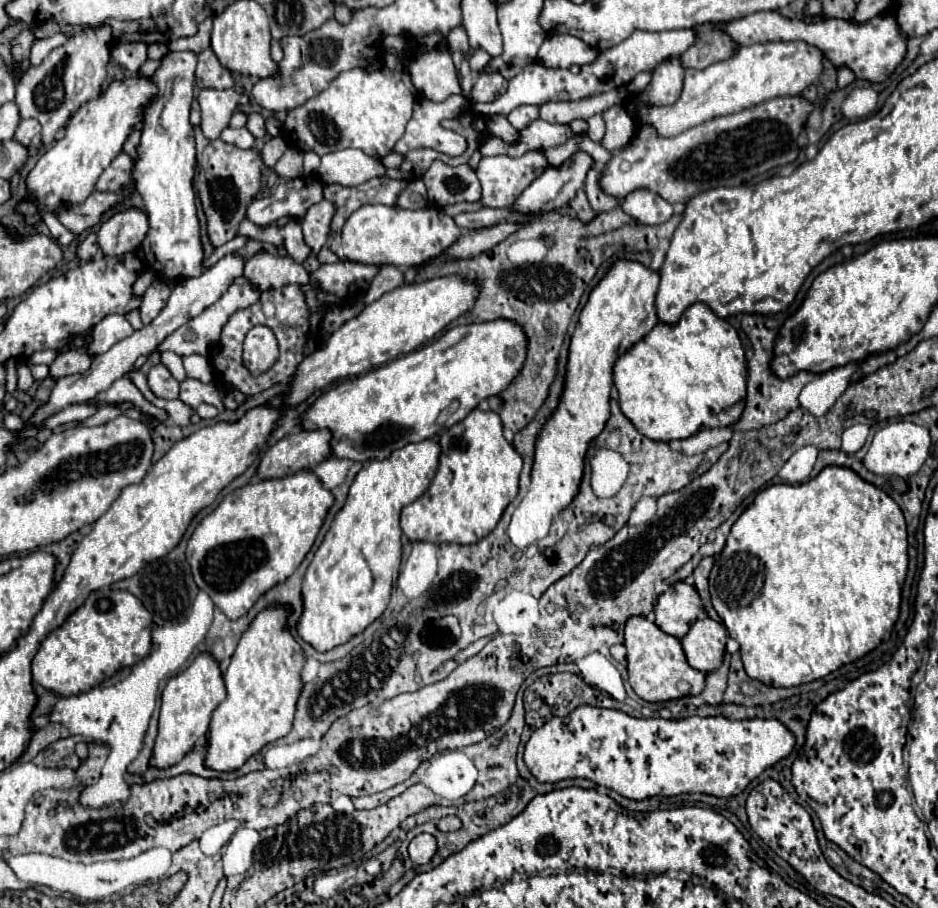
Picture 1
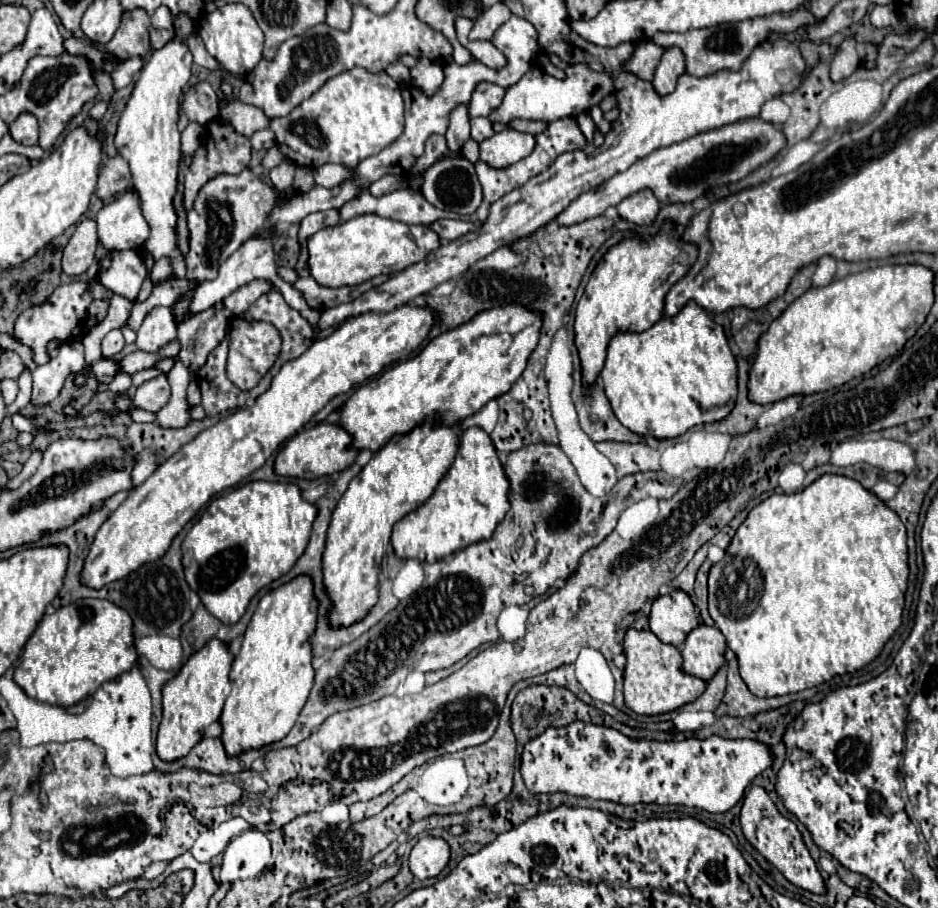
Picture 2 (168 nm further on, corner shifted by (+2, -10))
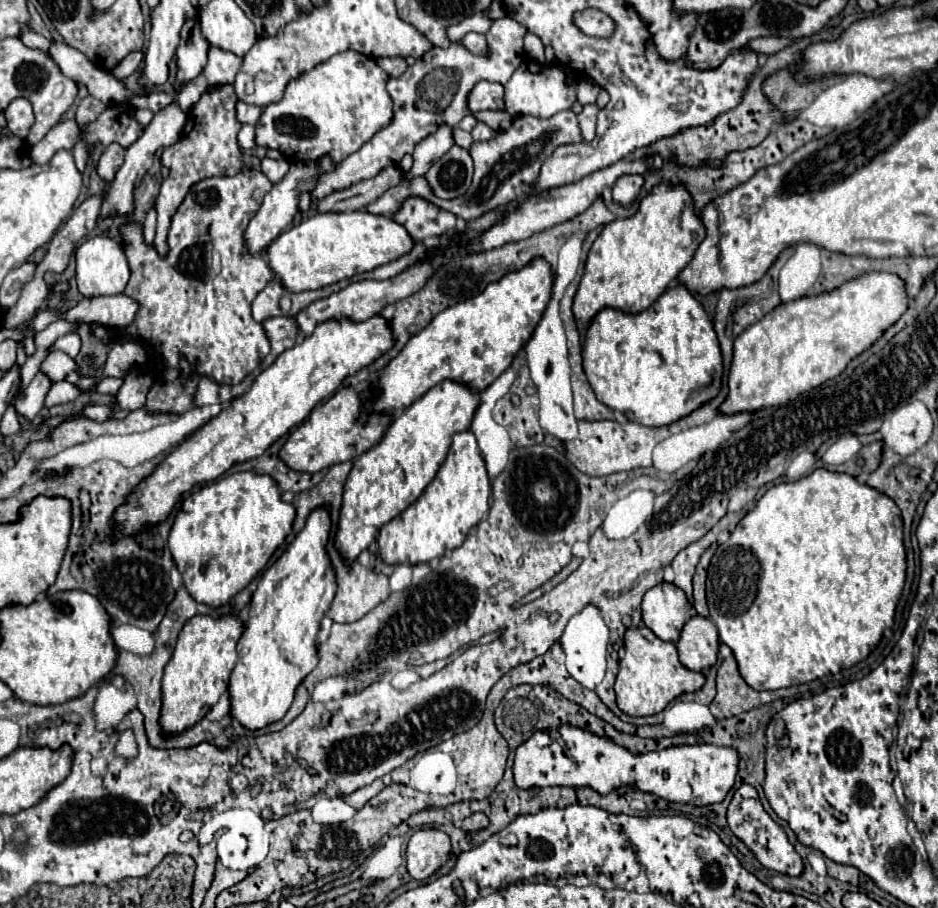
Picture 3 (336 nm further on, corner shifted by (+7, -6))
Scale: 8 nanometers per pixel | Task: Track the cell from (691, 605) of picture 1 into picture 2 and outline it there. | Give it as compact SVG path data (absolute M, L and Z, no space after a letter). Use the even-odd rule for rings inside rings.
M670 590L658 596L650 612L650 630L666 644L682 646L690 630L700 624L696 606L682 590Z

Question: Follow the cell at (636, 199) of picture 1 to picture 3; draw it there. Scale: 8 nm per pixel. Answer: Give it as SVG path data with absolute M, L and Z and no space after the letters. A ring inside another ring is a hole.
M625 174L621 178L617 178L617 182L613 184L613 200L619 202L621 206L629 206L635 196L639 194L643 186L643 176L639 174Z

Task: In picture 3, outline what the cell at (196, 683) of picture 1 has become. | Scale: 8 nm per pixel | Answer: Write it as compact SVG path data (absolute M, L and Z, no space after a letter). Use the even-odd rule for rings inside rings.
M197 614L193 620L185 622L163 676L163 708L159 724L165 734L181 732L197 724L217 704L219 696L227 690L231 670L239 660L237 642L241 640L243 628L237 614L219 618Z

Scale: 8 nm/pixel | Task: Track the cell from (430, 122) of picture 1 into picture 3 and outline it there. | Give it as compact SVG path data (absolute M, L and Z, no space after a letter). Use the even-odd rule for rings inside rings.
M505 16L491 24L487 30L487 54L473 54L463 44L455 42L449 48L431 48L425 56L421 56L413 66L405 70L399 78L389 78L387 92L393 100L393 120L385 128L381 128L373 140L365 142L355 154L345 158L335 166L333 172L323 174L319 178L319 184L313 190L313 196L317 200L325 198L327 194L335 190L349 188L357 184L359 180L377 176L383 168L393 164L399 164L405 154L413 154L413 148L427 136L431 136L437 126L449 124L451 128L457 126L463 116L469 114L467 108L467 96L473 90L473 86L481 80L499 82L505 84L511 74L519 68L523 60L523 36L525 28L517 24L513 18Z

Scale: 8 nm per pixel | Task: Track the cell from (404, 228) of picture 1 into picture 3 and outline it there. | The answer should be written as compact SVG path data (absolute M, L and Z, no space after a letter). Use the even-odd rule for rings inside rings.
M325 212L325 214L315 214L303 220L299 226L293 226L285 232L281 232L267 248L265 256L269 262L271 272L279 278L283 288L289 292L305 292L305 290L317 290L329 284L335 284L339 280L351 278L353 274L369 272L381 264L387 264L391 260L397 260L399 256L407 254L413 248L411 236L397 224L393 218L387 216L373 216L369 212Z

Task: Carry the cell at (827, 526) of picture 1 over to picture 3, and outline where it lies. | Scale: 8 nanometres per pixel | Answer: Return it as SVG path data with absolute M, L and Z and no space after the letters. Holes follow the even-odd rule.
M817 468L801 480L783 482L769 488L755 504L755 508L747 512L743 520L735 526L729 540L717 548L707 570L707 604L711 620L719 630L719 638L733 650L743 680L757 690L779 690L795 684L805 684L823 678L827 674L837 674L839 670L851 668L857 662L865 660L881 640L883 632L893 626L895 604L899 602L903 584L905 584L905 546L903 546L901 510L897 508L897 504L883 492L867 484L859 484L849 474Z

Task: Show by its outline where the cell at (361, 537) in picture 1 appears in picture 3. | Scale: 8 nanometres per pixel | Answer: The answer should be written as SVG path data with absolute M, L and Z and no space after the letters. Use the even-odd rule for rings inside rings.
M443 380L415 400L407 410L403 410L393 420L383 440L355 460L345 484L339 530L335 536L335 546L347 560L355 560L361 550L375 540L383 524L399 516L421 496L443 464L453 434L469 430L477 404L479 392L475 392L471 386Z

